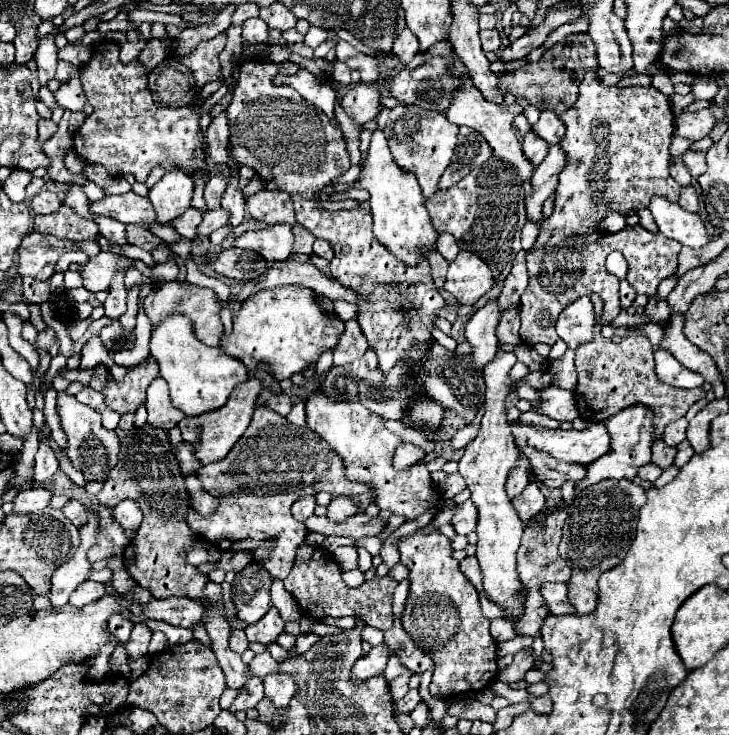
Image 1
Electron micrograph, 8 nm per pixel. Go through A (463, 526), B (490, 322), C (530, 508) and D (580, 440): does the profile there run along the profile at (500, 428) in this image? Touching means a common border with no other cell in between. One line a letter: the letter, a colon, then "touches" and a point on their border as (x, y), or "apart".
A: touches (477, 513)
B: touches (491, 360)
C: touches (516, 511)
D: touches (513, 438)

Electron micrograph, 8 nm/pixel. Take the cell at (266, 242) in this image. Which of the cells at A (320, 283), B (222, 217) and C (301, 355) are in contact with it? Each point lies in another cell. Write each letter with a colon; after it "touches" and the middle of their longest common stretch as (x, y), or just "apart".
A: touches (282, 259)
B: apart
C: apart

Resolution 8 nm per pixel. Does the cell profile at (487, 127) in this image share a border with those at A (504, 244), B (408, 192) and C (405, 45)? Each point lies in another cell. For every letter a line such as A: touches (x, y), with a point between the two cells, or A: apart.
A: touches (510, 164)
B: apart
C: apart

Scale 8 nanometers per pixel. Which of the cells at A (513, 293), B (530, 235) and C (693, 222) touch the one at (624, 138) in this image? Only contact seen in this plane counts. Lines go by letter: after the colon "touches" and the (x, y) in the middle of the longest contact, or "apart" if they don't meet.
A: touches (528, 277)
B: touches (536, 238)
C: touches (662, 196)

